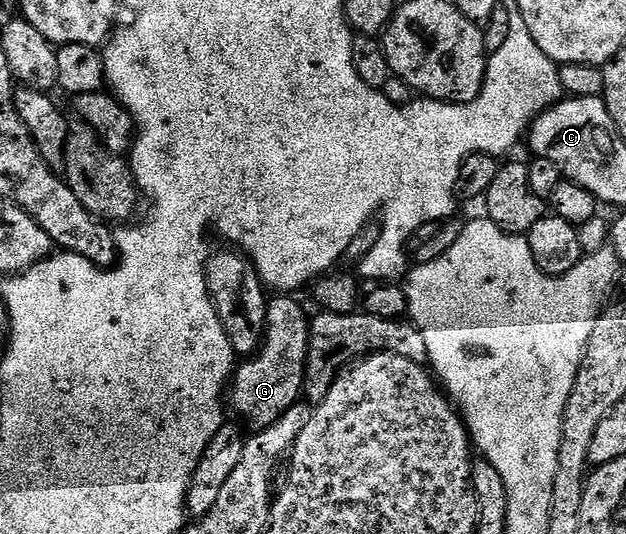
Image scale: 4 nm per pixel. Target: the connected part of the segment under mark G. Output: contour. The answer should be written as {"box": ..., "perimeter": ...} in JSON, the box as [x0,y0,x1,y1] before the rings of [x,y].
{"box":[228,297,310,432],"perimeter":[[[274,297],[266,305],[266,325],[260,350],[253,357],[237,364],[236,370],[228,384],[228,407],[239,415],[239,420],[247,419],[260,432],[268,425],[280,421],[292,405],[303,398],[306,386],[306,358],[310,348],[310,319],[306,311],[294,300],[294,297]]]}

